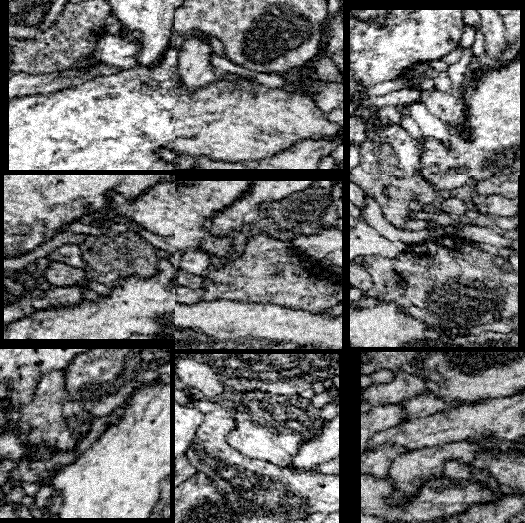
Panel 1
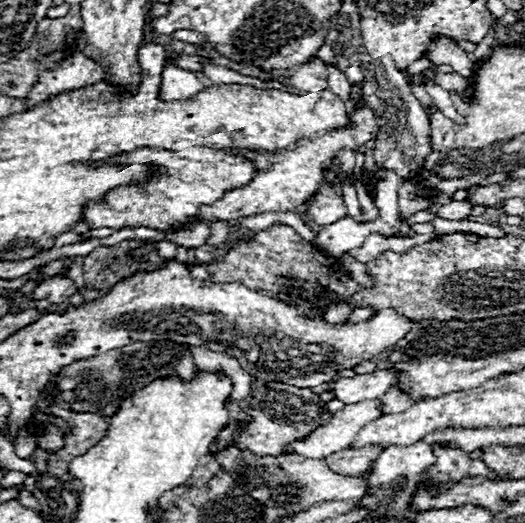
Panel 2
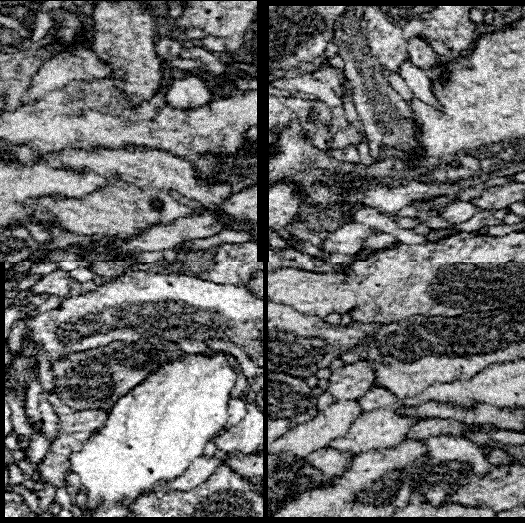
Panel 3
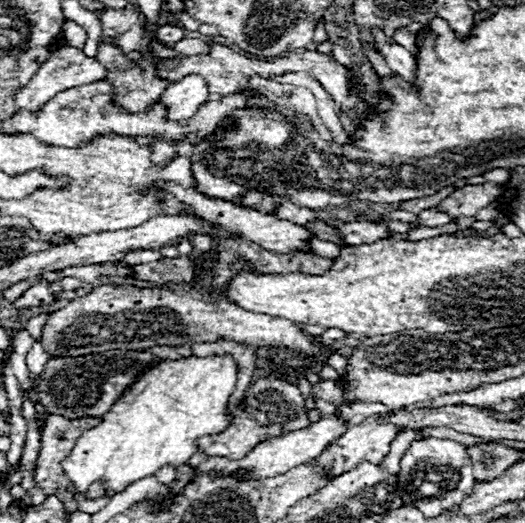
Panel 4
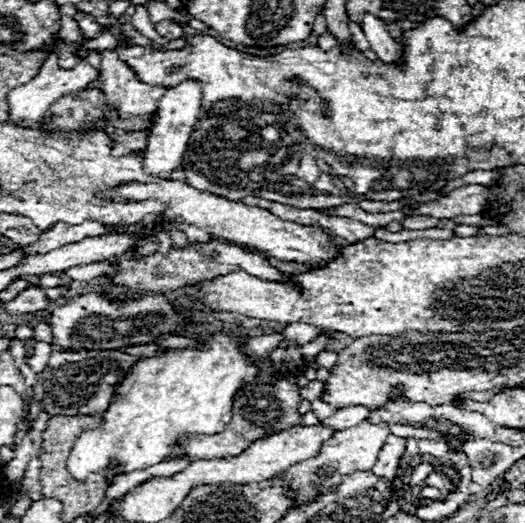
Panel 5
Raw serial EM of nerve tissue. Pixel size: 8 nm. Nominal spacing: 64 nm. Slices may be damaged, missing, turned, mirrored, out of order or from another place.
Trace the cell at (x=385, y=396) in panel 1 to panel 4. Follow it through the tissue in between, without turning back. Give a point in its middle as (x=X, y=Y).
(x=330, y=391)

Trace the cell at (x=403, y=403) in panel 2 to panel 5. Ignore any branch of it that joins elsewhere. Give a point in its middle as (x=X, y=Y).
(x=344, y=419)

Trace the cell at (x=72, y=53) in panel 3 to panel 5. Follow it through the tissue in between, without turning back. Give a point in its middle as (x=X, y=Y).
(x=28, y=105)

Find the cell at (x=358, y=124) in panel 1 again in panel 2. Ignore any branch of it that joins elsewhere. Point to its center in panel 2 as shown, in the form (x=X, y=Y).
(x=284, y=189)

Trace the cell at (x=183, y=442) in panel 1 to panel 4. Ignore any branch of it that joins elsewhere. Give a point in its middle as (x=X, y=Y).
(x=156, y=423)

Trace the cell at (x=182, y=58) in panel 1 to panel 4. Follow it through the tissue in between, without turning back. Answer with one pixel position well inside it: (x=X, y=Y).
(x=184, y=99)

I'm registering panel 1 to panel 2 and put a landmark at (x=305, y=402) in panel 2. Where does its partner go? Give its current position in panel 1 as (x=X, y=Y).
(x=287, y=408)

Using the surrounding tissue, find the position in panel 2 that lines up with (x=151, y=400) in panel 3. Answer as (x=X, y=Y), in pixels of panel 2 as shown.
(x=149, y=403)

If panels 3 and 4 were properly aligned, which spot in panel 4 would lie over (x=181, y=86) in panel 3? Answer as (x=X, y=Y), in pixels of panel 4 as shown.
(x=184, y=80)

